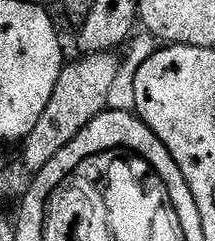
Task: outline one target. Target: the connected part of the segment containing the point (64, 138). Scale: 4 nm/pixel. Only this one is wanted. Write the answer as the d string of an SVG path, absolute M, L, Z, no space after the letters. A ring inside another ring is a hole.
M115 52L84 55L73 63L65 64L58 75L58 83L54 87L54 95L50 95L50 103L42 113L42 119L34 127L34 131L22 143L24 149L24 165L29 174L35 175L69 145L89 125L98 114L109 108L110 87L122 72L122 65Z

